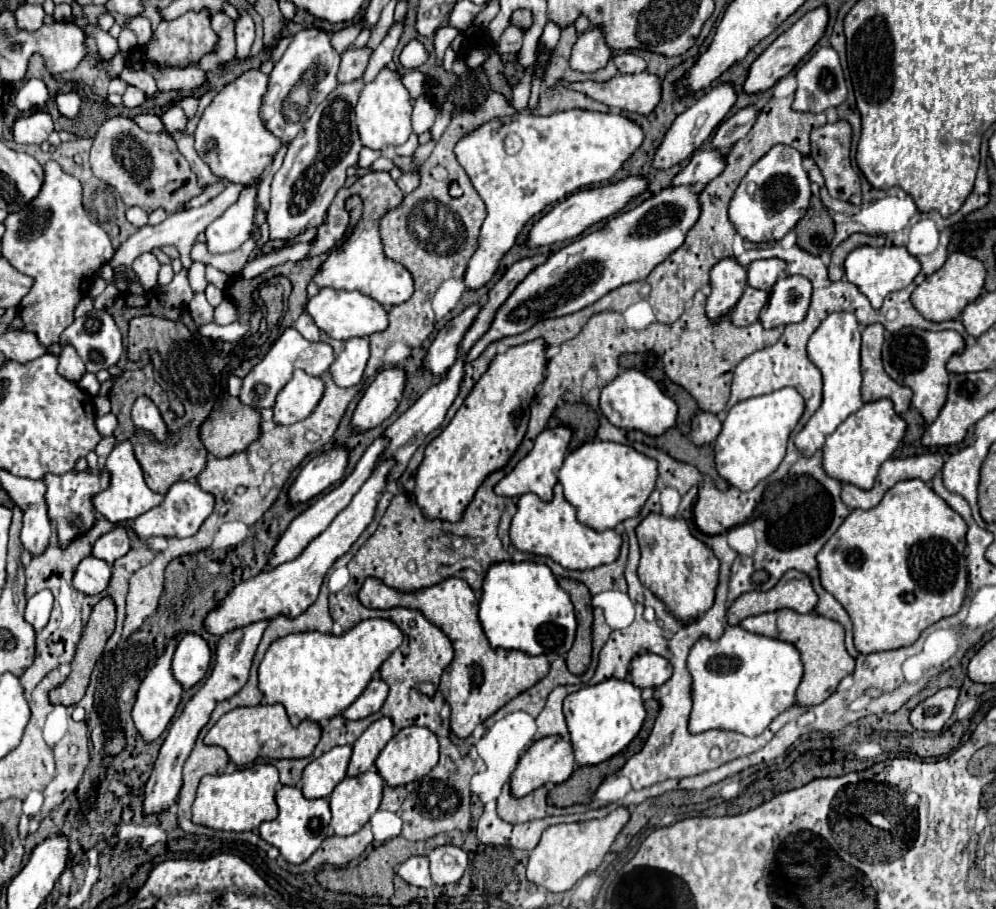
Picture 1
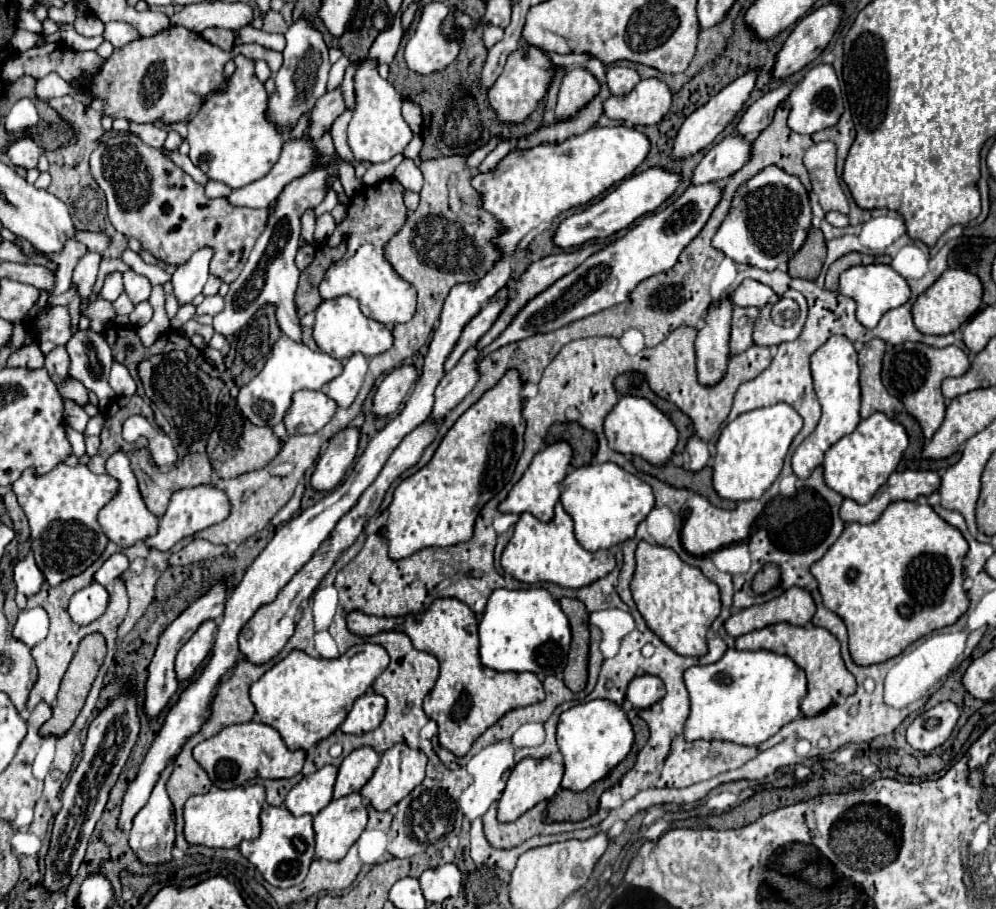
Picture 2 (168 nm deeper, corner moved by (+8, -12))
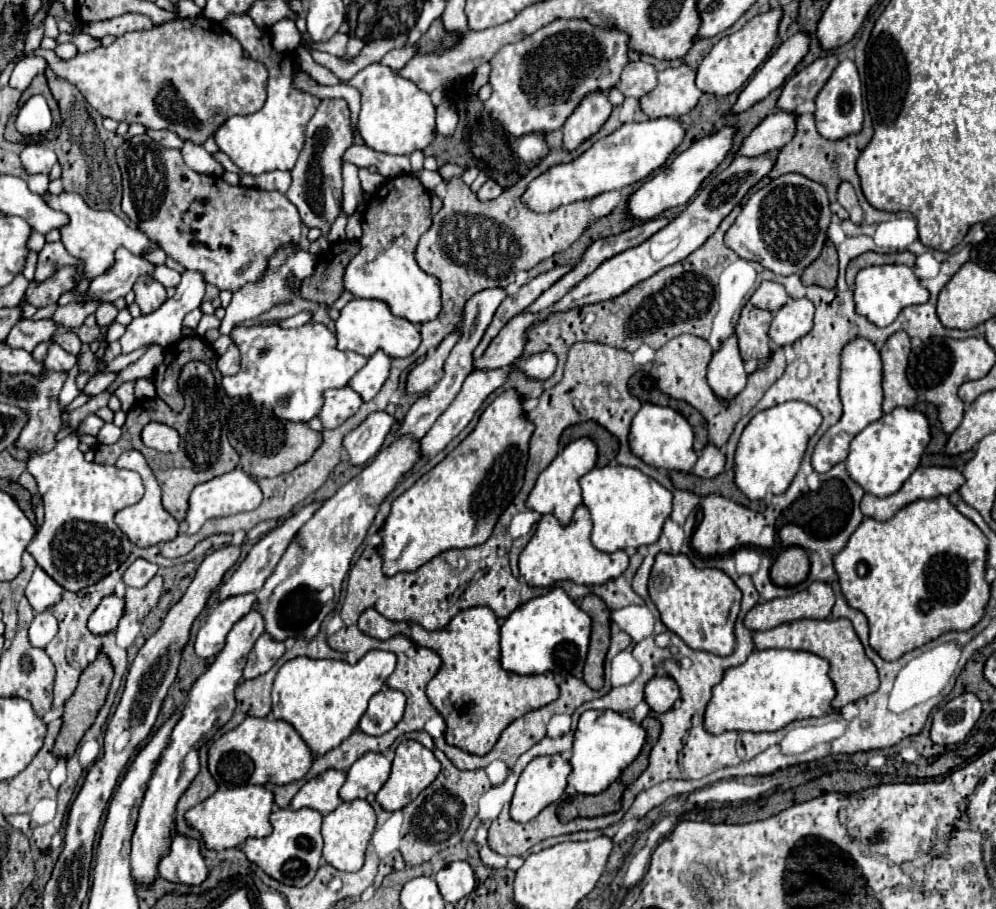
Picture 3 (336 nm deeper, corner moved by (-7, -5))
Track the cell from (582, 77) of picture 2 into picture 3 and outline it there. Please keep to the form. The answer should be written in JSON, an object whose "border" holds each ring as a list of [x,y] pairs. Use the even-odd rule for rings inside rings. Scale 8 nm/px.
{"border":[[[602,91],[590,93],[564,123],[562,149],[568,153],[576,151],[586,139],[590,139],[602,129],[610,113],[612,113],[612,105],[608,101],[608,95]]]}

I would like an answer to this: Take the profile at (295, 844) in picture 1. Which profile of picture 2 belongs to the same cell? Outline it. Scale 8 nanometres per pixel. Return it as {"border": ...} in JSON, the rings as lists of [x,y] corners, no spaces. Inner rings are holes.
{"border":[[[263,804],[261,810],[261,836],[255,840],[245,840],[239,846],[241,854],[257,866],[265,880],[279,888],[289,888],[307,876],[307,870],[315,858],[315,832],[313,818],[309,814],[293,816],[285,806]]]}

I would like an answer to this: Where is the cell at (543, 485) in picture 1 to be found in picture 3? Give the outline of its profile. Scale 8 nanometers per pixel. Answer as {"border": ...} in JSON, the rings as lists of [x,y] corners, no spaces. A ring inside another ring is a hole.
{"border":[[[582,437],[582,439],[576,439],[572,441],[562,453],[558,453],[558,457],[540,473],[532,493],[528,495],[526,499],[526,507],[532,509],[532,511],[538,511],[540,515],[554,515],[562,525],[568,525],[572,515],[574,515],[574,509],[582,503],[582,495],[580,495],[580,477],[588,471],[594,469],[596,465],[596,459],[598,459],[598,449],[594,445],[592,439],[588,437]]]}

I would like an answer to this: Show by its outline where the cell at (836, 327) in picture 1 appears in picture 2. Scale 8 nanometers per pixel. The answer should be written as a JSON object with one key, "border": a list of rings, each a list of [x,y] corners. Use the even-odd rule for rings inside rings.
{"border":[[[831,336],[817,352],[811,356],[811,372],[815,382],[815,392],[821,404],[821,420],[817,428],[801,442],[793,454],[791,466],[797,478],[809,478],[811,472],[821,466],[825,452],[831,444],[835,444],[845,434],[851,434],[859,424],[859,366],[857,366],[857,352],[853,342],[845,336]]]}

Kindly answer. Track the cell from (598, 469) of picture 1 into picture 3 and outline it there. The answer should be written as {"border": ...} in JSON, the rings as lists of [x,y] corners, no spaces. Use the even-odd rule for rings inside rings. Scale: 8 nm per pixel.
{"border":[[[596,467],[580,479],[580,485],[584,505],[588,507],[594,521],[592,543],[602,553],[614,553],[630,547],[638,549],[640,545],[656,543],[664,521],[672,513],[672,493],[634,467]]]}

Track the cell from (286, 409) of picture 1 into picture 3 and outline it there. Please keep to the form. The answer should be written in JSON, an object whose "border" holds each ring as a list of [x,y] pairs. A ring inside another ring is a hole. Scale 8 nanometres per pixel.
{"border":[[[350,387],[330,389],[324,393],[324,399],[324,407],[318,415],[324,423],[324,429],[336,429],[346,419],[350,419],[362,405],[362,397]]]}

